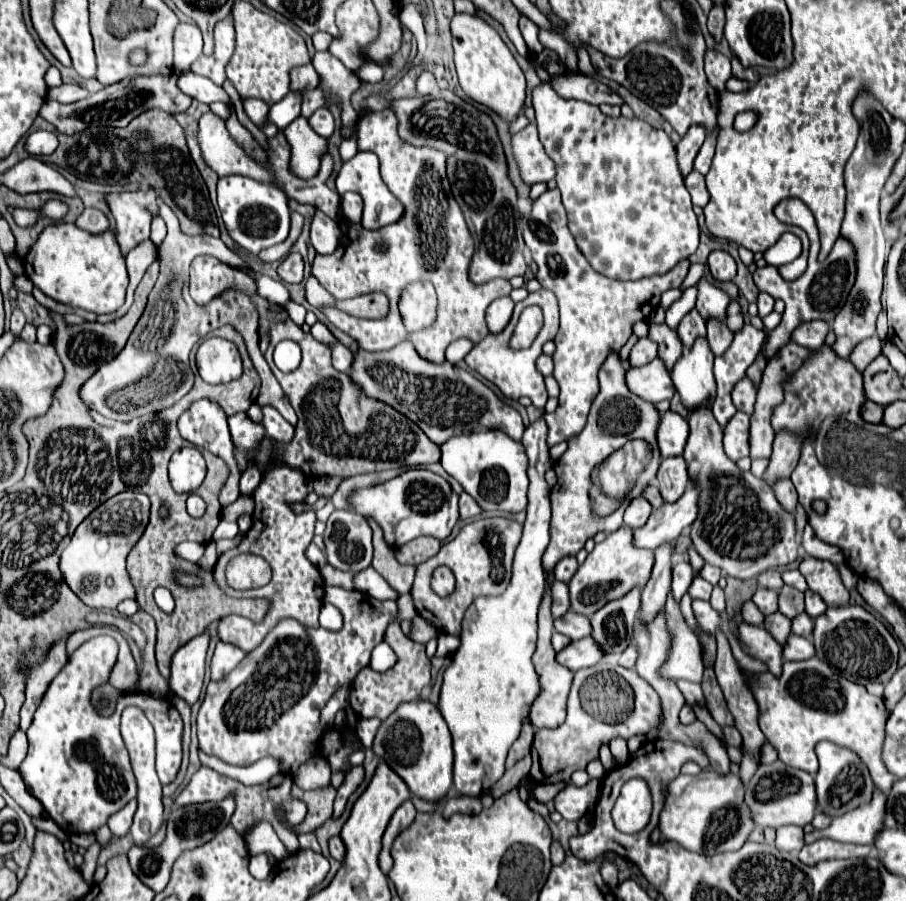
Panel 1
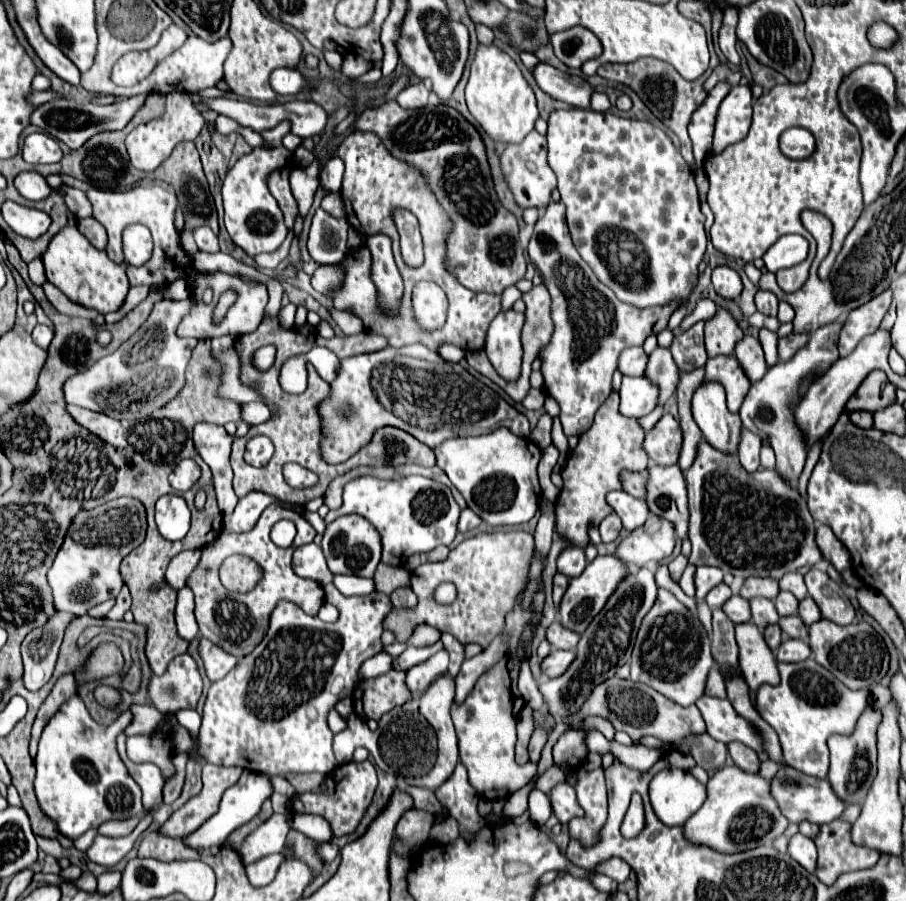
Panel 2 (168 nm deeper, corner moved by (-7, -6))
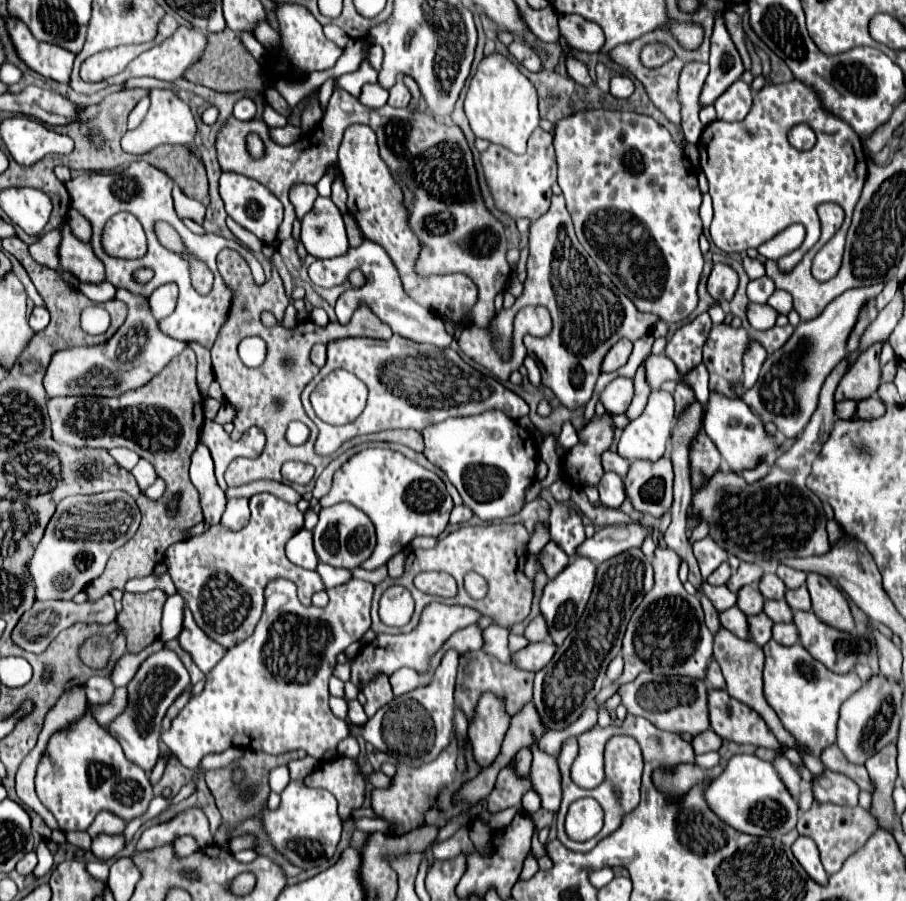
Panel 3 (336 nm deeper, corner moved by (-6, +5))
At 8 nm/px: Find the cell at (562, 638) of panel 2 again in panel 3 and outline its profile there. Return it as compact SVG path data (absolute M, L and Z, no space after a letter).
M539 614L537 618L531 620L531 624L525 630L525 638L529 642L541 642L547 640L547 622L543 622L543 616Z

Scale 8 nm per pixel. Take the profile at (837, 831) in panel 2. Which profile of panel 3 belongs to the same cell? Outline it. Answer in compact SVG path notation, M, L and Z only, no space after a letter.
M813 802L813 806L807 812L803 812L799 816L799 822L797 822L797 832L815 840L815 844L817 844L817 848L821 852L823 868L825 868L827 874L837 872L843 866L843 862L847 860L847 856L851 856L859 848L863 848L867 838L871 838L871 834L875 830L877 830L875 818L867 810L863 810L861 806L847 808L847 806Z

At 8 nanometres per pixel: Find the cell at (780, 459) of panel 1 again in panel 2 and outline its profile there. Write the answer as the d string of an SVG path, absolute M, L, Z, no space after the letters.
M878 329L876 333L864 337L858 347L848 355L838 359L832 369L828 369L828 373L824 377L820 377L820 381L814 381L810 385L810 389L806 391L804 399L800 401L798 409L796 409L796 419L800 421L800 425L804 425L804 429L808 429L808 445L812 445L814 441L822 439L838 421L846 401L854 395L854 391L860 387L860 383L866 379L866 375L874 369L882 369L886 373L890 373L888 367L888 351L890 351L890 331L886 329Z

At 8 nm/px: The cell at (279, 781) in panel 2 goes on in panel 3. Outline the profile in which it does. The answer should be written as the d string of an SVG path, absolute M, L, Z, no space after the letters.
M307 756L303 760L293 760L287 764L291 780L303 780L307 774L311 774L311 770L315 770L315 766L317 766L317 760L311 756Z

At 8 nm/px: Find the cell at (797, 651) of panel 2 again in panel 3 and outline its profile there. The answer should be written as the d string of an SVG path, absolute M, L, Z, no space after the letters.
M775 624L773 626L773 640L783 646L791 646L791 644L799 642L797 628L793 624Z

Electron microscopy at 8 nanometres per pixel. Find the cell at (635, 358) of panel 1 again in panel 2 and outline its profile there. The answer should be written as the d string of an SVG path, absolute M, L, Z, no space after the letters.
M628 347L618 357L618 371L622 375L640 377L640 375L644 375L644 363L646 361L648 361L648 357L646 357L642 347Z

